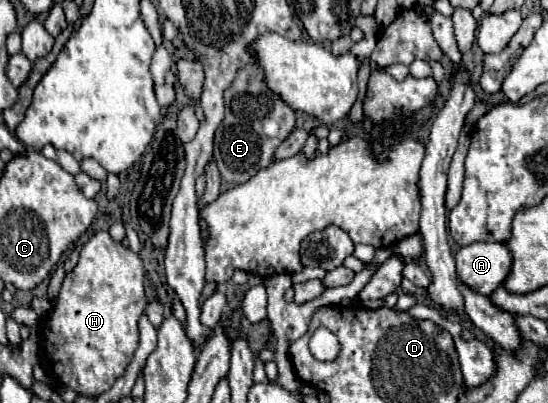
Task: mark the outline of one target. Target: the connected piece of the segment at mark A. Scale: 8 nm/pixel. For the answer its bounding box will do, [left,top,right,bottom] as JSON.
[455,243,511,295]

